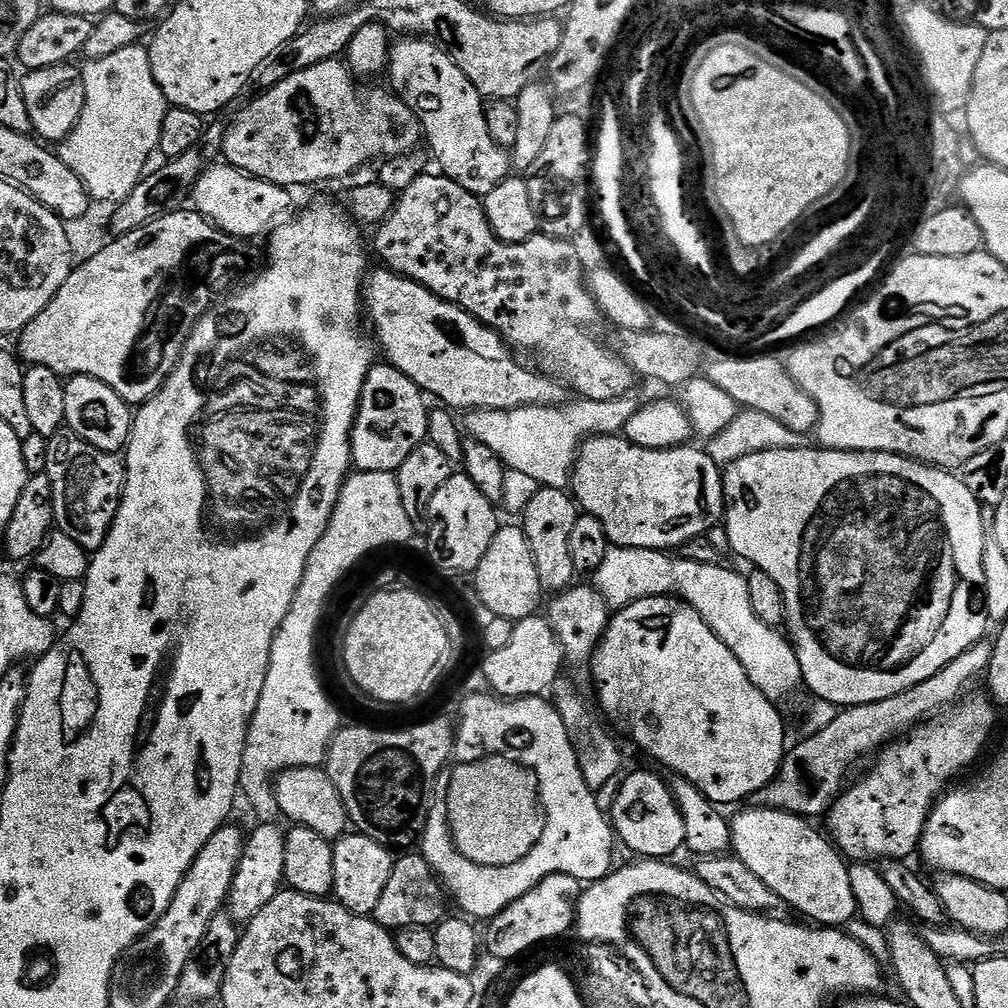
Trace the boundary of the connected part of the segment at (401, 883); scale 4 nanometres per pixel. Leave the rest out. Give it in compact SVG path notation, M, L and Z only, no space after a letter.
M412 854L401 855L404 857L401 860L399 857L393 863L390 882L386 882L386 890L382 890L382 898L378 898L378 906L373 910L371 917L383 928L389 930L399 930L410 926L435 929L436 925L442 923L450 912L445 889L436 873L428 865L426 857L422 854L408 855Z

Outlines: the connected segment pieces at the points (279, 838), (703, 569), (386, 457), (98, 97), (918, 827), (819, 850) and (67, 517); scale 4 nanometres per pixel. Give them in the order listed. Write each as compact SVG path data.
M279 823L260 824L253 832L247 833L244 853L234 874L234 882L226 905L226 911L241 926L253 920L258 910L263 910L269 904L270 898L274 898L282 890L286 866L286 832L280 827Z
M609 547L606 562L602 562L602 566L594 573L594 586L602 593L608 602L609 609L612 610L621 607L620 596L628 596L624 598L641 596L679 598L694 610L698 610L698 614L710 626L710 630L714 630L718 638L722 638L725 646L735 654L738 662L742 662L742 670L746 670L750 682L754 682L754 686L758 686L758 690L762 690L762 694L766 694L769 700L781 702L780 700L786 699L796 687L801 687L802 677L796 649L792 647L789 637L783 631L766 626L766 622L761 622L758 614L754 614L754 606L750 606L748 582L743 575L739 576L734 569L724 568L725 566L720 564L699 564L683 558L671 560L668 556L671 555L667 551L651 548Z
M387 362L377 363L368 372L368 377L362 390L360 399L360 409L354 422L352 431L352 463L361 472L394 472L414 454L414 450L419 444L425 443L428 439L428 413L430 404L425 393L420 391L418 385L410 382L396 368Z
M131 44L126 50L88 60L85 65L84 109L72 133L59 141L58 155L82 178L93 201L115 206L127 199L144 179L148 159L157 155L162 122L170 105L154 78L147 47Z
M987 695L971 696L887 745L875 757L876 765L856 785L845 787L828 809L827 835L849 861L904 862L919 849L932 807L955 776L979 758L996 728L997 705Z
M750 807L746 812L731 817L734 855L746 862L746 866L750 866L750 870L754 870L754 874L758 874L758 878L762 878L762 882L774 890L774 894L784 899L789 909L796 911L797 908L802 915L809 916L804 918L820 926L848 926L844 924L850 923L852 916L854 920L857 915L854 890L850 890L849 865L830 843L829 837L823 831L815 832L805 817L785 812L782 808Z
M61 430L48 437L44 472L52 479L54 486L55 527L62 534L70 534L70 538L74 538L74 542L78 542L78 546L85 548L89 554L94 554L106 542L120 509L120 501L124 499L125 461L119 455L98 450L98 446L90 446L90 442L71 430Z

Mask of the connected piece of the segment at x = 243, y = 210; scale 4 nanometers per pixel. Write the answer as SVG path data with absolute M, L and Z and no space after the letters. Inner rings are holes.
M216 163L220 164L205 167L190 193L191 203L196 203L193 204L195 211L202 213L212 227L221 228L227 236L235 236L237 241L248 242L251 236L267 237L293 215L293 193L289 189L246 174L233 164Z

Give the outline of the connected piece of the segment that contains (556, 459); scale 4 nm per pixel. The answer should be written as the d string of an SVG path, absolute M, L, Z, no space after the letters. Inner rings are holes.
M635 395L610 398L610 402L594 402L583 398L563 406L531 404L525 408L510 410L472 410L467 413L466 432L471 439L490 446L504 467L533 480L541 488L567 489L572 483L572 469L581 444L590 436L614 436L623 433L624 427L638 410Z

